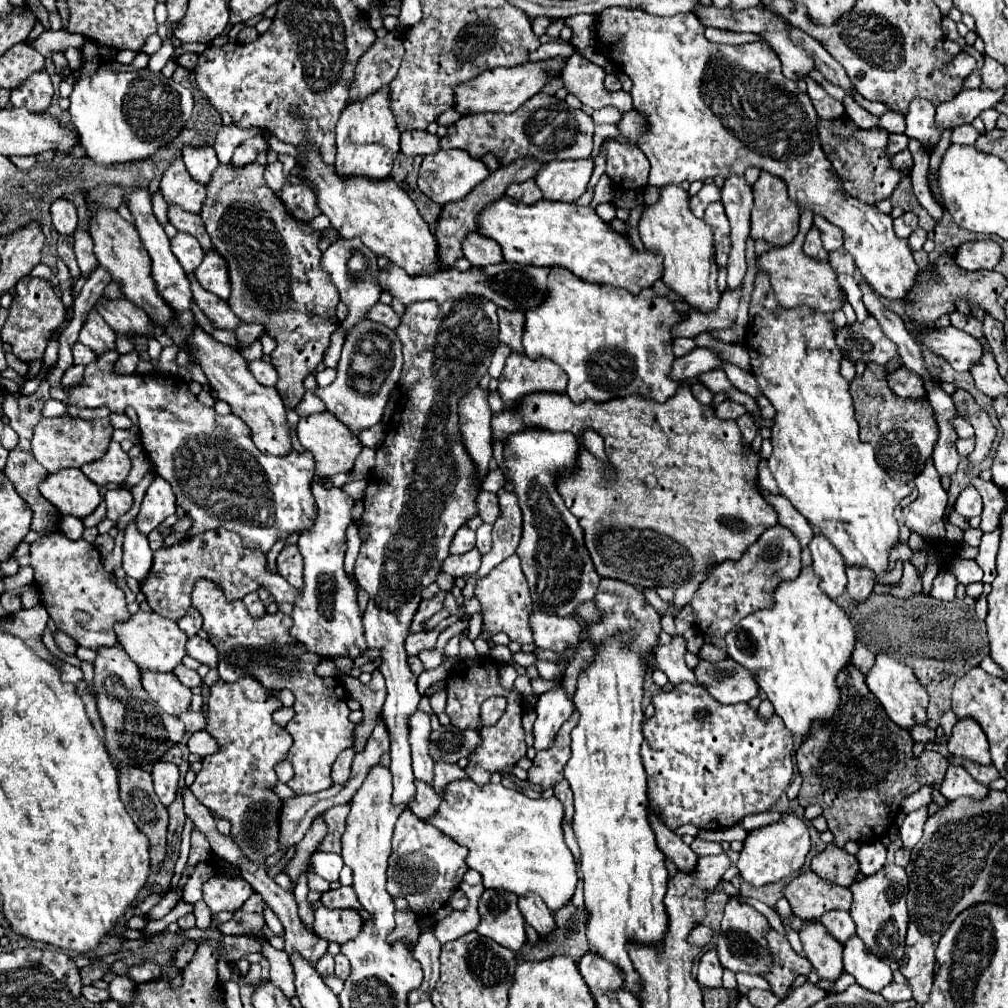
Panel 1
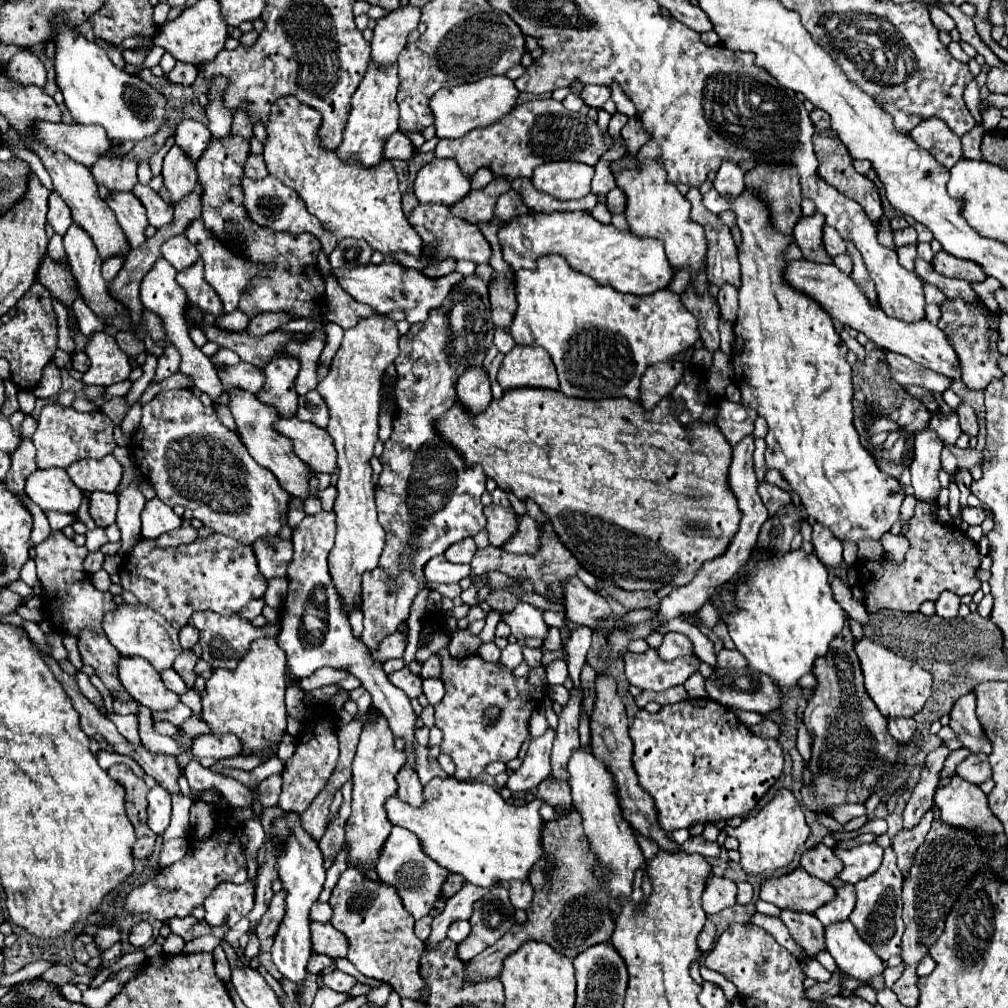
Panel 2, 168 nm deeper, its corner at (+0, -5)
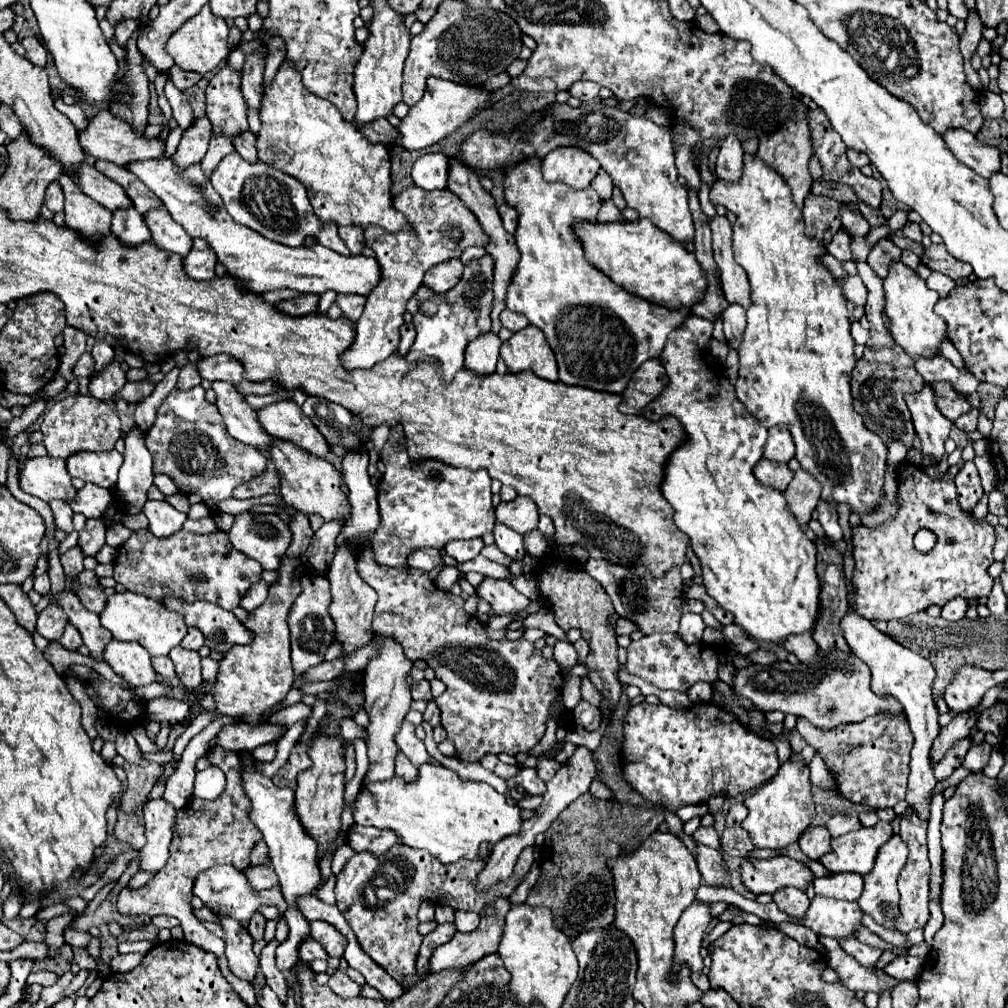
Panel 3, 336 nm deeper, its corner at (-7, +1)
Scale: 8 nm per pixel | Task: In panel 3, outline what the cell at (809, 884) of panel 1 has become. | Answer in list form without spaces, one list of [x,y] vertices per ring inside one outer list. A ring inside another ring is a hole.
[[[777,856],[769,860],[749,858],[743,862],[743,882],[755,894],[775,894],[789,886],[805,892],[813,880],[815,874],[809,870],[809,866],[789,856]]]

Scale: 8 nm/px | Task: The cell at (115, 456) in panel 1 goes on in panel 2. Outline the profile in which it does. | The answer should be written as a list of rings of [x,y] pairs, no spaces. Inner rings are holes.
[[[110,454],[100,460],[78,460],[66,468],[70,480],[86,492],[102,490],[102,492],[116,492],[120,480],[122,480],[122,466],[118,460]]]

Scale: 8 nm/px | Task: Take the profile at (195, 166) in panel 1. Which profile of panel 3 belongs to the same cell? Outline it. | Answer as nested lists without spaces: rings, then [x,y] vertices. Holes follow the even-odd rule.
[[[167,80],[167,84],[165,84],[165,96],[167,96],[167,100],[169,100],[171,108],[173,108],[173,118],[177,120],[179,128],[181,128],[181,130],[191,128],[193,122],[195,122],[193,110],[191,110],[191,106],[189,106],[185,94],[183,94],[181,90],[177,90],[171,80]]]

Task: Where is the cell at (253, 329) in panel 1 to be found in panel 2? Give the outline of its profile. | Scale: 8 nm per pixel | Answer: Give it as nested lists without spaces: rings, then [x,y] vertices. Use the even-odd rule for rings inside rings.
[[[262,312],[250,320],[248,332],[252,336],[264,336],[272,330],[282,328],[290,320],[292,320],[292,314],[288,314],[288,312]]]

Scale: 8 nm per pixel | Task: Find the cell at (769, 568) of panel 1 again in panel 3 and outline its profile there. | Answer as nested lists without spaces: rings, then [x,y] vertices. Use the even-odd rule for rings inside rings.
[[[799,468],[795,472],[793,484],[789,484],[789,488],[783,492],[783,496],[787,500],[787,508],[791,510],[791,514],[799,522],[799,526],[807,526],[811,520],[811,512],[815,510],[815,506],[819,502],[821,486],[817,484],[817,480],[813,480],[813,476],[809,476],[809,472]]]

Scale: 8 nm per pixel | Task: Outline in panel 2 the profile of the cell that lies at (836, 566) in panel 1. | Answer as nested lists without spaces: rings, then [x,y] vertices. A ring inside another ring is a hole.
[[[818,522],[812,526],[812,530],[812,544],[818,560],[828,568],[838,566],[842,562],[842,542],[838,542],[838,538],[834,538],[834,534],[830,534],[830,530]]]

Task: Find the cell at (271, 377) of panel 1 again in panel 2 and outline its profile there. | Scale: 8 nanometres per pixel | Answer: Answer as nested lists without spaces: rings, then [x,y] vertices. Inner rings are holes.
[[[240,362],[236,366],[224,366],[218,370],[218,376],[222,380],[224,392],[230,392],[232,388],[240,388],[246,392],[258,392],[264,384],[264,372],[260,372],[258,368],[246,362]]]

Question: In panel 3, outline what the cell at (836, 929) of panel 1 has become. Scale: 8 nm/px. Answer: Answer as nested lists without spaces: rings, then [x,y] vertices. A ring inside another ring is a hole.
[[[831,874],[827,878],[817,878],[813,882],[815,894],[817,896],[825,896],[825,898],[833,898],[833,900],[859,900],[863,888],[863,878],[853,874]]]

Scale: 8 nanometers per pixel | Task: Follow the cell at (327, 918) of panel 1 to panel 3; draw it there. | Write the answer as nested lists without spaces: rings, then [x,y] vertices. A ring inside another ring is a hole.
[[[321,920],[311,922],[311,938],[317,940],[327,950],[327,954],[335,958],[341,958],[347,946],[347,938],[335,926]]]

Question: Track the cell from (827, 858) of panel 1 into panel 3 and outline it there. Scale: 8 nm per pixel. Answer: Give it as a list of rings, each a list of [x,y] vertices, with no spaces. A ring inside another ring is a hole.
[[[813,826],[801,834],[799,840],[801,852],[809,860],[821,860],[821,856],[831,852],[831,836],[825,826]]]

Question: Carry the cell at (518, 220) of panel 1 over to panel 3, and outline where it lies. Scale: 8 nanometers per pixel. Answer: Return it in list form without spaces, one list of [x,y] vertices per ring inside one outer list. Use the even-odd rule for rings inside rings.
[[[577,220],[577,224],[573,224],[573,232],[583,244],[585,258],[597,270],[607,274],[627,292],[637,294],[645,300],[669,308],[691,308],[695,302],[699,302],[707,288],[705,272],[701,270],[695,256],[687,252],[683,244],[677,244],[677,240],[673,240],[667,232],[661,232],[657,226],[653,226],[651,220],[617,220],[609,224]]]

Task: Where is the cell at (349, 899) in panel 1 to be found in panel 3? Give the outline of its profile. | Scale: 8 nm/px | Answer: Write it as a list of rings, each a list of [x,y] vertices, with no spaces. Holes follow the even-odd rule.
[[[393,846],[391,852],[381,858],[375,858],[369,852],[359,852],[337,876],[337,908],[355,932],[363,952],[381,964],[381,968],[397,982],[403,982],[403,978],[417,974],[415,960],[423,940],[423,936],[417,932],[417,910],[423,900],[449,904],[455,910],[461,908],[481,912],[483,906],[489,904],[495,896],[509,896],[519,886],[521,880],[511,876],[509,884],[501,884],[501,888],[493,888],[485,900],[477,900],[477,892],[473,892],[473,880],[477,880],[481,864],[485,864],[485,860],[459,860],[457,864],[441,864],[435,856],[429,856],[429,852],[421,852],[409,846]]]

